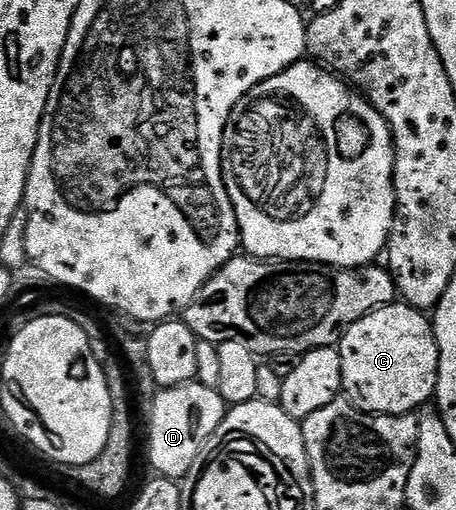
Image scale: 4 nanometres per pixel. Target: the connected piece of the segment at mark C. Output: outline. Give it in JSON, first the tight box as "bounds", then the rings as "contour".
{"bounds":[339,300,439,414],"contour":[[[398,300],[391,306],[373,310],[363,320],[351,324],[339,343],[343,380],[341,389],[357,409],[364,414],[412,414],[420,411],[425,402],[437,393],[439,348],[433,334],[433,323],[422,311]]]}

